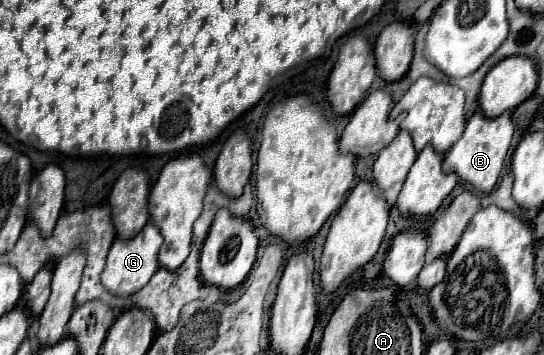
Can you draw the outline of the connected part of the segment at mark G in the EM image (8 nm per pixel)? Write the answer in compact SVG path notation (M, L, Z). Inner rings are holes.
M148 221L146 227L134 239L130 239L130 241L116 239L114 245L110 247L108 261L106 261L106 267L102 271L104 289L116 297L130 297L136 291L140 291L160 267L158 265L158 247L160 245L162 245L162 235L152 221Z

